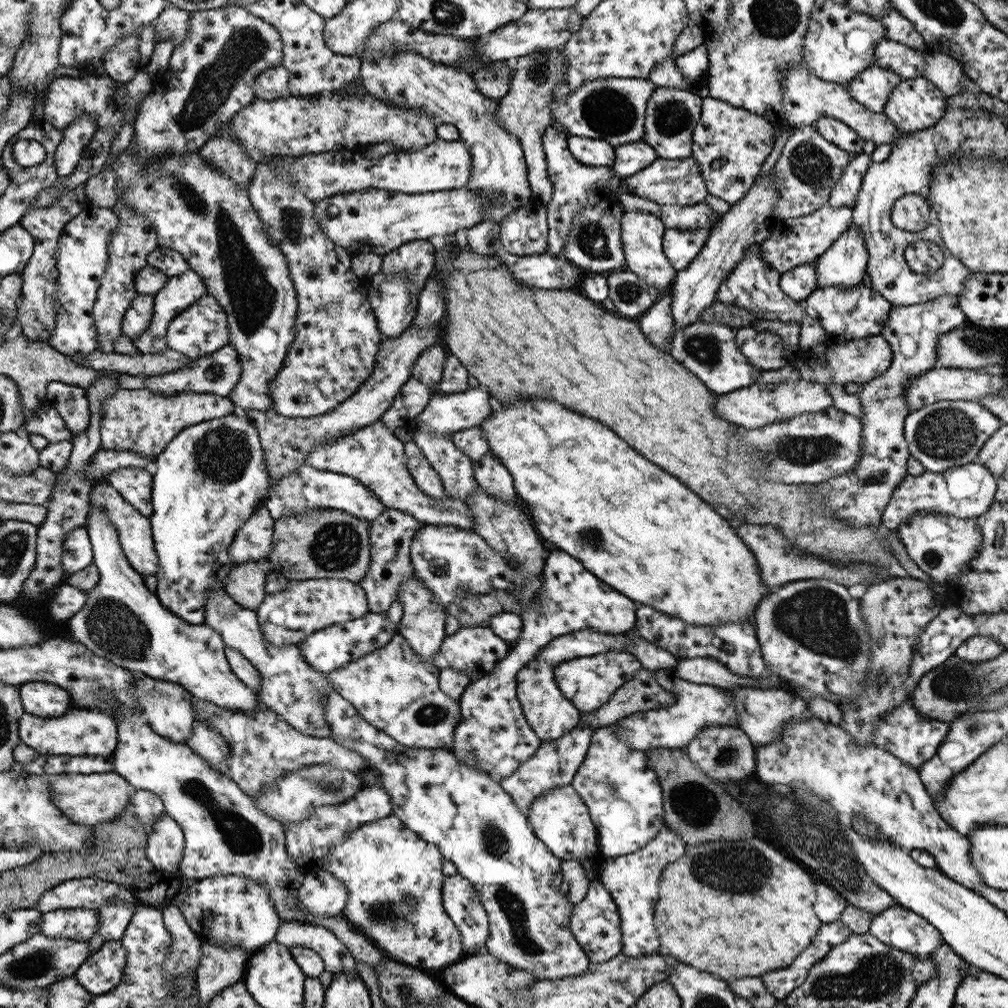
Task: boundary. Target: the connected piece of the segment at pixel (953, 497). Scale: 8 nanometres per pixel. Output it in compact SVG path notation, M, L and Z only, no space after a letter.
M977 461L948 468L947 471L941 473L926 470L919 476L912 476L908 473L892 493L889 504L882 513L881 524L896 532L910 516L918 511L949 514L956 518L977 519L986 513L995 502L996 489L997 477Z

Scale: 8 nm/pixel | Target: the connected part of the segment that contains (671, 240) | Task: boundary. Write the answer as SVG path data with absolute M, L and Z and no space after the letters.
M715 212L708 229L676 230L666 229L664 232L663 252L674 270L680 273L688 268L708 242L712 228L716 227L723 214Z

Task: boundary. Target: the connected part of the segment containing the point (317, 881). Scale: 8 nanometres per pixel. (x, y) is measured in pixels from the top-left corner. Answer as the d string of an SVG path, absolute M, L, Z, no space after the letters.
M326 869L305 875L297 892L301 909L317 917L333 917L346 910L348 888L338 877Z

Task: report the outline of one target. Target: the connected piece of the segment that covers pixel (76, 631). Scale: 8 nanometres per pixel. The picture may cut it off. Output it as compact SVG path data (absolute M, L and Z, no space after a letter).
M90 510L85 527L94 549L99 583L87 591L85 606L66 620L62 637L83 644L122 668L179 684L194 699L207 700L238 713L250 714L258 709L259 696L235 675L220 633L206 623L188 624L160 604L157 594L145 585L143 576L130 566L108 514Z

